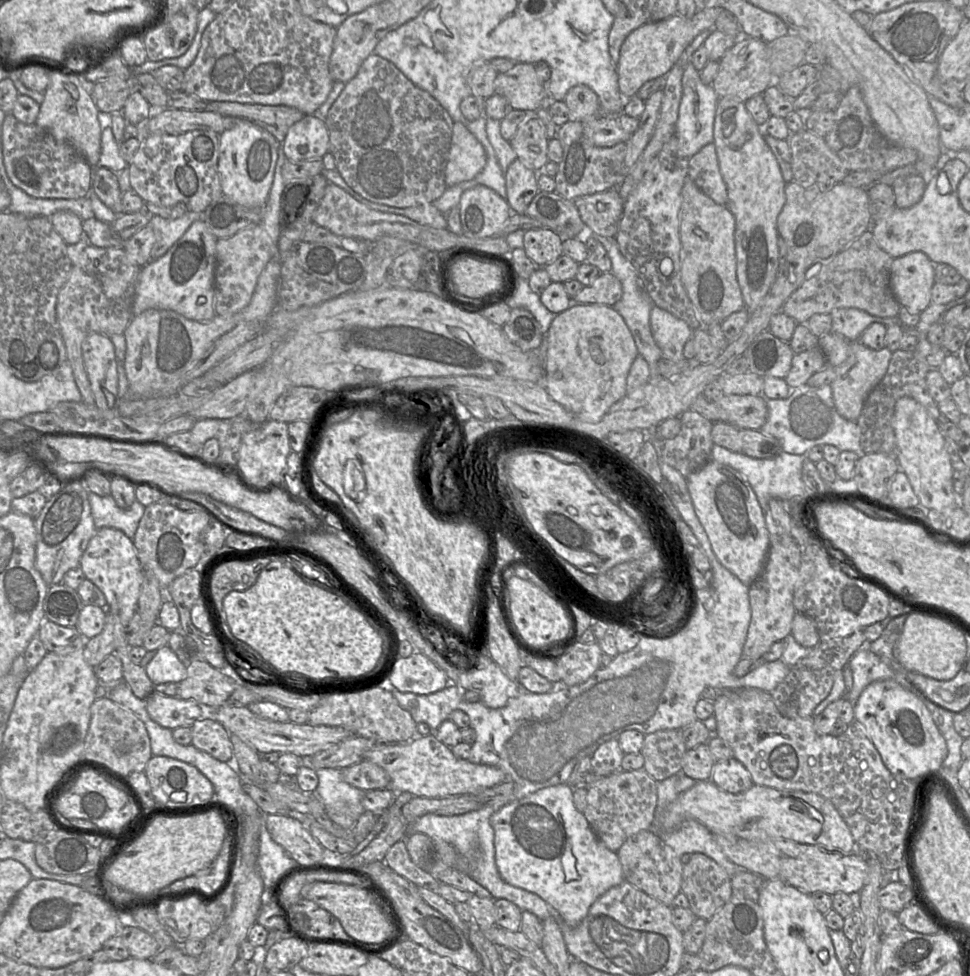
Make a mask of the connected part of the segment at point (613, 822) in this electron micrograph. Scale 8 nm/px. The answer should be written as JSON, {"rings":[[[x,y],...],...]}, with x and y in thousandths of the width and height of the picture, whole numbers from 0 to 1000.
{"rings":[[[663,787],[638,789],[608,801],[601,834],[612,853],[629,871],[636,873],[647,858],[675,848],[677,802]]]}

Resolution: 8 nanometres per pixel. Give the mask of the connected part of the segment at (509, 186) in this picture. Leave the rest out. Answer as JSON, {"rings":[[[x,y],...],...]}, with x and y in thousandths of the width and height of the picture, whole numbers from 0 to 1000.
{"rings":[[[532,163],[525,169],[520,180],[525,211],[534,219],[542,219],[545,209],[557,196],[554,189],[555,177]]]}

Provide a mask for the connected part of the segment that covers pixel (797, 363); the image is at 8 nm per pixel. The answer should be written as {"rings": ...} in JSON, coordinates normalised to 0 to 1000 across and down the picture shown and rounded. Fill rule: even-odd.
{"rings":[[[844,356],[835,357],[816,368],[815,378],[809,390],[815,399],[831,393],[841,381],[853,375],[852,367]]]}

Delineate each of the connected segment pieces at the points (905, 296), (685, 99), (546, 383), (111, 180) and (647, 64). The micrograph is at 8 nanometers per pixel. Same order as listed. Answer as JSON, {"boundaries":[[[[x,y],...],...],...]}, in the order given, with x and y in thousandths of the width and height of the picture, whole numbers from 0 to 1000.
{"boundaries":[[[[948,257],[921,265],[918,295],[929,315],[948,323],[961,310],[963,272],[956,261]]],[[[713,64],[706,70],[703,80],[704,95],[700,109],[700,118],[697,126],[697,139],[702,148],[702,154],[708,161],[718,158],[725,150],[735,147],[735,132],[739,107],[742,99],[733,87],[724,84],[722,74]]],[[[590,310],[586,317],[571,324],[564,341],[561,343],[561,384],[559,386],[559,393],[566,406],[585,421],[591,423],[601,431],[616,432],[622,428],[633,413],[645,405],[646,384],[654,368],[657,365],[658,359],[649,338],[641,324],[634,319],[631,314],[621,311]]],[[[96,171],[94,192],[96,198],[120,220],[127,218],[126,197],[119,177],[108,171]]],[[[743,7],[720,10],[713,18],[696,14],[688,19],[662,26],[652,32],[642,43],[636,66],[637,88],[640,96],[647,101],[657,96],[664,85],[687,78],[699,63],[704,52],[722,34],[734,31],[743,12]]]]}

